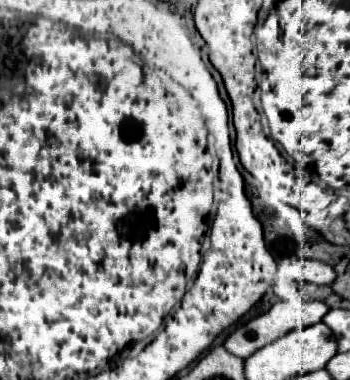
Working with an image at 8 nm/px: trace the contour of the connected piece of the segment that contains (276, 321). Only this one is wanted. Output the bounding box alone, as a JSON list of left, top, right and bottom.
[223,300,329,358]

